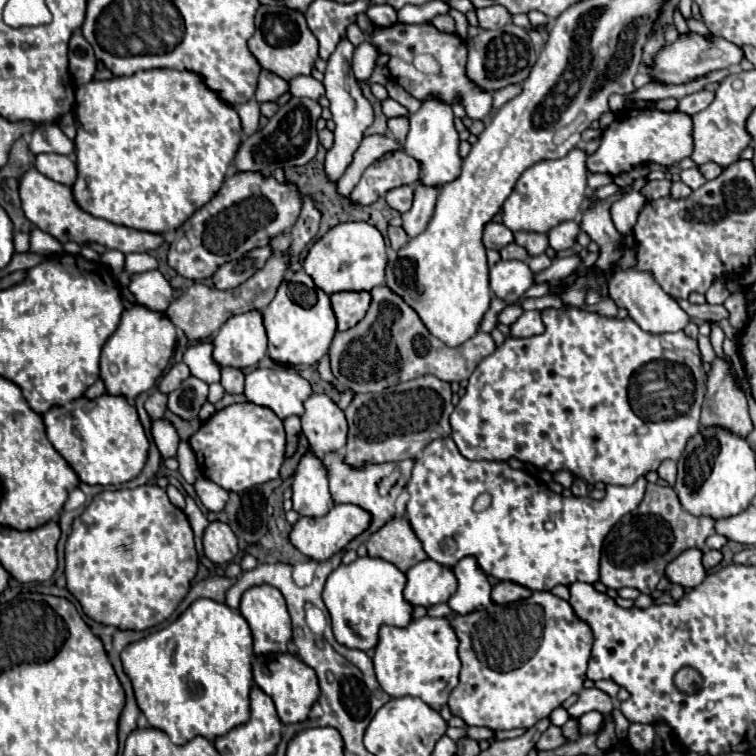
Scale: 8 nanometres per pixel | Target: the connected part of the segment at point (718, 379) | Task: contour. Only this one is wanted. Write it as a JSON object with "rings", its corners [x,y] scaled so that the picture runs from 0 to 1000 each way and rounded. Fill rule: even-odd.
{"rings":[[[947,474],[942,489],[937,492],[937,519],[929,534],[929,563],[958,566],[979,579],[987,579],[997,566],[987,526],[974,513],[971,500],[963,492],[963,481],[952,474]]]}

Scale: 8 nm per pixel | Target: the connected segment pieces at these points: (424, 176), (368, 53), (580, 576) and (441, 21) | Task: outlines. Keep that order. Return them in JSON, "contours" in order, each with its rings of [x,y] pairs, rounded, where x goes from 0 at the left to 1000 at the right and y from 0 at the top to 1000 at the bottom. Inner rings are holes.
{"contours":[[[[579,130],[561,132],[558,143],[542,153],[542,175],[534,190],[537,204],[556,217],[556,241],[574,249],[601,241],[608,233],[608,222],[611,222],[611,209],[606,204],[606,196],[608,196],[608,183],[601,169],[598,140],[585,138]]],[[[484,53],[474,61],[474,66],[468,69],[468,79],[466,79],[466,90],[468,90],[474,108],[487,108],[489,98],[495,95],[500,74],[503,74],[503,69],[489,53]]],[[[579,579],[569,585],[558,601],[550,606],[545,619],[545,632],[537,640],[542,653],[537,667],[537,685],[558,717],[566,738],[585,749],[601,751],[606,741],[624,735],[635,754],[659,767],[675,767],[690,772],[701,780],[725,783],[735,772],[754,775],[762,767],[786,772],[791,767],[794,728],[807,698],[831,677],[844,669],[854,648],[854,632],[844,632],[833,643],[802,643],[802,656],[796,661],[783,661],[780,656],[741,656],[733,653],[722,638],[698,627],[696,622],[680,622],[669,611],[648,608],[616,608],[598,579]],[[638,653],[648,653],[651,664],[640,677],[627,677],[624,667]]],[[[574,21],[571,24],[571,32],[582,40],[582,42],[593,42],[593,45],[601,45],[601,26],[598,21]]]]}

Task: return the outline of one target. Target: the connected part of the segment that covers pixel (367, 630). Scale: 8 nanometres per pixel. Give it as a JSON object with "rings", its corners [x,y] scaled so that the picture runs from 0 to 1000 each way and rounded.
{"rings":[[[471,738],[466,746],[455,749],[450,746],[431,767],[429,783],[426,783],[426,794],[437,810],[439,817],[439,833],[442,841],[450,852],[460,854],[460,857],[474,857],[474,860],[489,860],[500,852],[500,833],[503,828],[513,825],[513,828],[524,828],[524,831],[534,831],[537,825],[542,825],[545,820],[545,802],[532,791],[532,780],[537,772],[537,762],[516,743],[505,741],[505,738]]]}

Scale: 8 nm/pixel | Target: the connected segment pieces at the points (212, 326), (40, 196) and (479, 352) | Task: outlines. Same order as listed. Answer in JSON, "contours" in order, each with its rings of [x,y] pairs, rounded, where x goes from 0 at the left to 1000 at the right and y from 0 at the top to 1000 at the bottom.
{"contours":[[[[362,331],[357,336],[357,341],[352,344],[352,352],[347,357],[341,357],[333,368],[328,368],[323,376],[317,376],[315,381],[294,386],[294,384],[286,384],[286,381],[275,381],[270,376],[257,376],[249,384],[243,384],[233,397],[225,399],[225,405],[220,407],[220,418],[228,423],[228,429],[233,434],[238,434],[246,442],[246,447],[251,452],[275,450],[278,444],[283,444],[291,437],[291,431],[304,418],[352,407],[360,399],[370,373],[376,370],[376,365],[381,360],[384,360],[384,339],[381,339],[381,333]]],[[[48,222],[37,225],[29,238],[26,238],[26,262],[29,262],[29,278],[34,283],[34,288],[48,296],[53,304],[58,307],[69,307],[69,312],[74,317],[79,317],[82,323],[87,320],[101,320],[101,323],[135,323],[146,331],[159,331],[161,336],[172,336],[172,333],[193,333],[193,331],[206,331],[217,315],[212,310],[198,310],[198,307],[185,307],[185,304],[175,304],[167,299],[156,299],[148,296],[143,291],[135,288],[124,288],[116,280],[111,280],[108,275],[103,275],[103,270],[95,262],[95,249],[77,243],[61,233],[56,233]]],[[[511,376],[489,384],[489,389],[492,402],[484,418],[468,434],[444,439],[437,455],[439,495],[466,519],[505,519],[513,511],[548,503],[561,495],[571,495],[587,505],[608,505],[656,463],[651,444],[638,437],[611,458],[595,460],[574,447],[558,429],[556,418]]]]}

